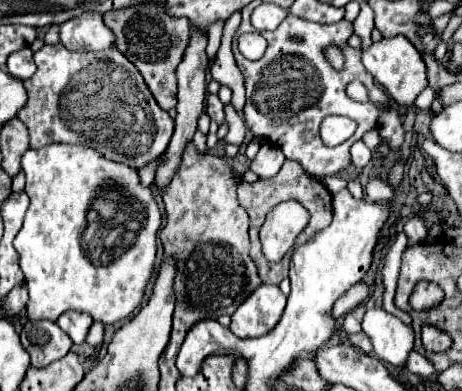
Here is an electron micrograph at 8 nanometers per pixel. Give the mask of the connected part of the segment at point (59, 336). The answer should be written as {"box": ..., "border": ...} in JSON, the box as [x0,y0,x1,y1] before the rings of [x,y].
{"box":[21,320,73,368],"border":[[[29,320],[21,332],[21,344],[29,352],[33,368],[43,368],[63,358],[73,346],[69,336],[51,320]]]}

